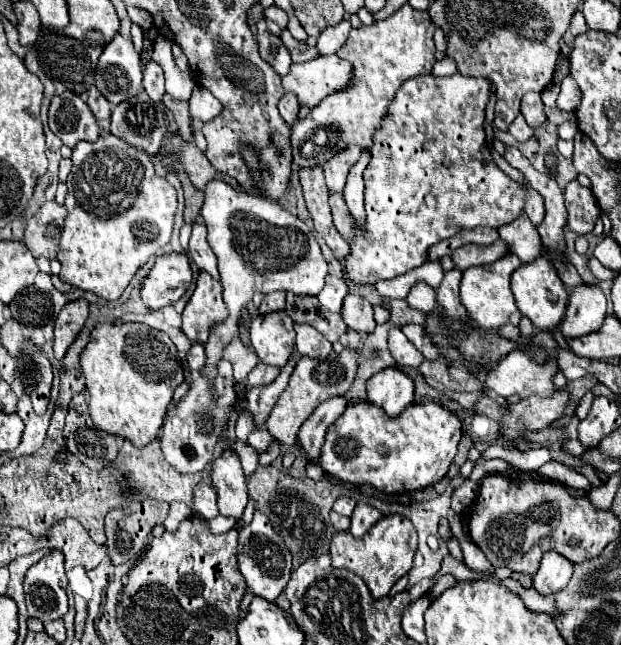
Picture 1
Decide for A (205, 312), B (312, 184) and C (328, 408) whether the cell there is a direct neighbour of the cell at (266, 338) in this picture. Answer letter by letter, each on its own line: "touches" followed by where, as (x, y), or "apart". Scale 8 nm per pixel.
A: apart
B: apart
C: apart

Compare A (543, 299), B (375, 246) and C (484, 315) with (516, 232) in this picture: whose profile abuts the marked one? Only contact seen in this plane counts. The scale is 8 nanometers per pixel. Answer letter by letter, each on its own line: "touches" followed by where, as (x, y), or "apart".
A: touches (532, 260)
B: touches (518, 218)
C: touches (516, 255)

